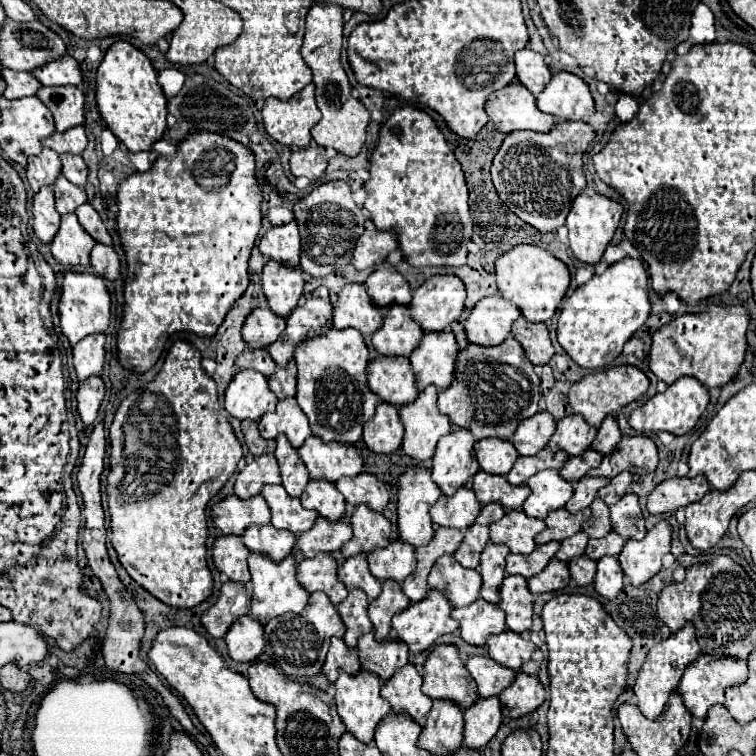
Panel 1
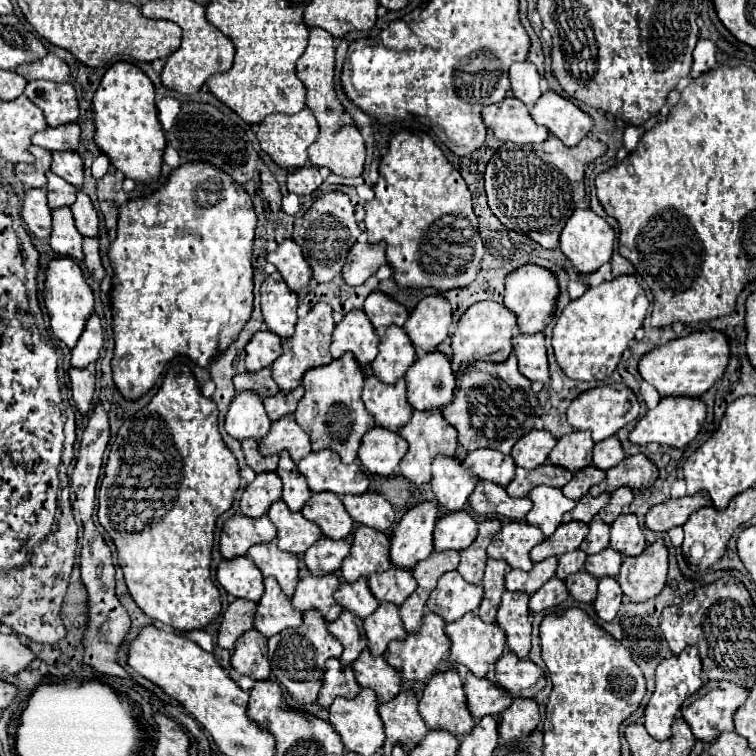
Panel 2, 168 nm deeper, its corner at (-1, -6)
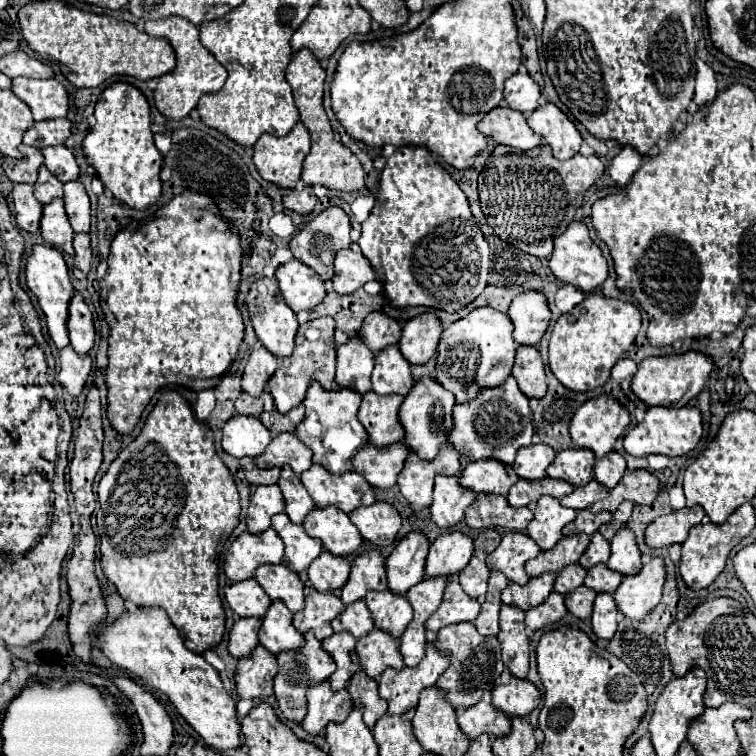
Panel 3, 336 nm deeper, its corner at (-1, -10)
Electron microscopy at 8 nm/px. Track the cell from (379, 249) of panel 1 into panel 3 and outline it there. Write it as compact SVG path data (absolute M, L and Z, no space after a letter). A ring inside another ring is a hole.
M342 249L334 259L334 291L348 295L374 279L374 269L368 259L356 249Z

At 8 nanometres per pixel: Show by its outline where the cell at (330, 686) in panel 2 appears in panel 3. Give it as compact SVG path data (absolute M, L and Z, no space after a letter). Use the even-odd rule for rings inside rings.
M318 683L308 691L308 715L302 721L302 727L308 735L318 737L324 735L328 723L342 723L352 711L352 703L348 691L332 691L330 683Z

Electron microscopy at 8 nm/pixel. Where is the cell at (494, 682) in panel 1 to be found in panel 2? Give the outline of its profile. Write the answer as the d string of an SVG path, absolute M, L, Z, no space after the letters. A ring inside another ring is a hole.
M470 671L464 681L464 693L468 699L468 709L474 719L482 719L484 715L498 717L514 701L512 695L508 695L508 691L496 687L492 677L476 679L476 675L472 675Z

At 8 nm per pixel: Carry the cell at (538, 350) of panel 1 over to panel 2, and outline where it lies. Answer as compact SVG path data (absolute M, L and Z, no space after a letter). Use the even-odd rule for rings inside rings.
M516 333L514 339L514 355L518 357L518 367L524 377L530 381L548 381L548 357L546 357L546 345L544 345L544 333Z

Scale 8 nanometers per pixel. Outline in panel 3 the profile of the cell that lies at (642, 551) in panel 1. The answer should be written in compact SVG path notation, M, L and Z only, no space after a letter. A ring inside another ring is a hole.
M654 557L646 563L638 575L624 577L614 593L614 601L624 617L642 621L662 599L662 585L666 579L664 561Z

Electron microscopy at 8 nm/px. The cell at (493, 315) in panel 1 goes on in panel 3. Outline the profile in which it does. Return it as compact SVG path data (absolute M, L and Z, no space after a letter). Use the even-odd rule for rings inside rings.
M478 307L470 311L464 319L442 331L434 379L456 397L456 403L474 399L484 387L498 387L512 373L514 355L518 349L516 341L512 339L512 331L514 327L506 313L500 313L492 307Z

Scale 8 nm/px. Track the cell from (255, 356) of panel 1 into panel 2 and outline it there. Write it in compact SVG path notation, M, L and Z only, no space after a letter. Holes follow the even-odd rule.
M260 369L260 371L246 371L246 373L240 373L234 377L234 387L236 391L246 391L246 389L252 389L256 393L260 393L262 397L268 397L268 395L276 395L278 391L278 385L276 381L272 379L270 375L270 369Z

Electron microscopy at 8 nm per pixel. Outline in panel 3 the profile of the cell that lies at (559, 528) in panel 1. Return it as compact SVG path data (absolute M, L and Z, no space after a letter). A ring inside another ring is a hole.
M572 535L572 537L562 537L560 543L556 543L548 551L540 551L538 557L530 559L526 563L526 573L530 577L538 577L542 573L558 573L564 567L578 563L580 555L586 551L590 543L588 535Z

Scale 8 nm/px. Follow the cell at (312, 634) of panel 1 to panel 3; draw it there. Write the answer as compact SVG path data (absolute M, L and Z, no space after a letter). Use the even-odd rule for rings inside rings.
M312 631L306 633L304 649L280 653L276 659L278 659L278 675L274 677L274 697L278 701L278 709L282 711L284 719L300 723L306 715L306 691L316 683L324 683L336 671L336 665L324 653L322 643L312 635Z

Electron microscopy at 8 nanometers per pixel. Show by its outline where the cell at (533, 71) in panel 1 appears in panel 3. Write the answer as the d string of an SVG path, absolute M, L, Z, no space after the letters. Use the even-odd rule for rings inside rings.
M516 73L510 79L506 79L504 99L510 109L520 111L522 115L530 115L538 107L538 97L540 97L540 87L528 73L526 75Z

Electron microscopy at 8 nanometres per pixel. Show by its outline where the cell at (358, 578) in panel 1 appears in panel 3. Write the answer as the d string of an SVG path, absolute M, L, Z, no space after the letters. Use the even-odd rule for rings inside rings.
M364 599L356 601L356 603L350 603L350 605L332 621L332 629L334 629L334 633L348 631L348 633L352 633L356 639L362 639L364 635L368 635L368 633L374 629L374 623L372 623L372 617L370 617L370 611L368 611Z

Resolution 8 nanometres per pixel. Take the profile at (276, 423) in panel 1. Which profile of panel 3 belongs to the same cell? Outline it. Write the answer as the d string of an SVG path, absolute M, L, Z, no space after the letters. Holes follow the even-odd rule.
M280 433L272 439L268 451L256 459L256 465L260 469L290 465L292 471L300 475L312 467L312 451L308 451L308 447L304 447L294 433Z

